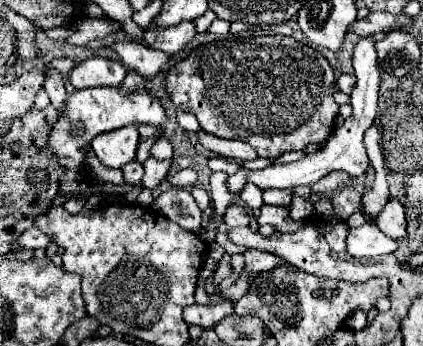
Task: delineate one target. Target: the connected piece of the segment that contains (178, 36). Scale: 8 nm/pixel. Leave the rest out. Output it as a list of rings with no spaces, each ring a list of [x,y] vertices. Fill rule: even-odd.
[[[183,22],[183,24],[177,24],[175,28],[147,28],[145,40],[155,50],[163,50],[167,54],[177,54],[193,40],[195,34],[197,32],[195,32],[193,22]]]

